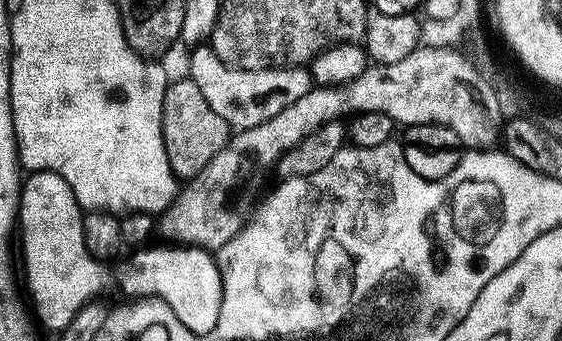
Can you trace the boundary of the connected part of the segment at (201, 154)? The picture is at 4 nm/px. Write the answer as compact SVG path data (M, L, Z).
M182 76L179 82L171 81L166 87L162 101L162 135L166 145L166 155L175 175L182 180L193 180L199 172L216 156L225 150L232 137L232 127L204 100L200 88L189 77Z

